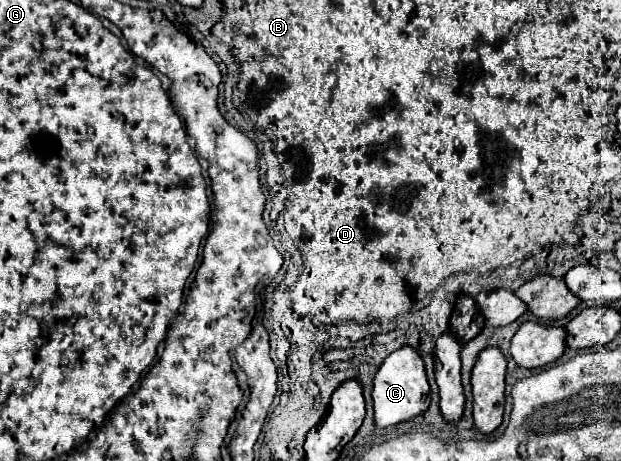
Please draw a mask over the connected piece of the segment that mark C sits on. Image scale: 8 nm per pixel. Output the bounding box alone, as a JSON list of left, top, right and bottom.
[372,346,430,428]

